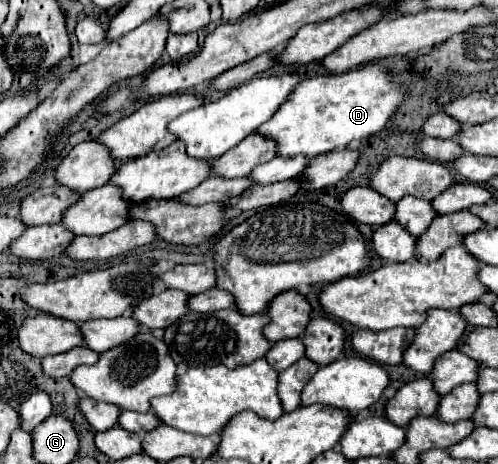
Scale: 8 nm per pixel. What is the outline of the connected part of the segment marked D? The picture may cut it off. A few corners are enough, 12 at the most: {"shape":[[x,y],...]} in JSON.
{"shape":[[380,65],[300,81],[256,133],[312,159],[384,129]]}

